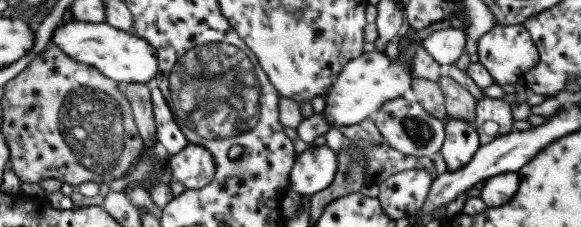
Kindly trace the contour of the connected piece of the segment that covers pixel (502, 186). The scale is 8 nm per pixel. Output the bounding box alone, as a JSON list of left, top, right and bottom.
[479,172,520,208]

